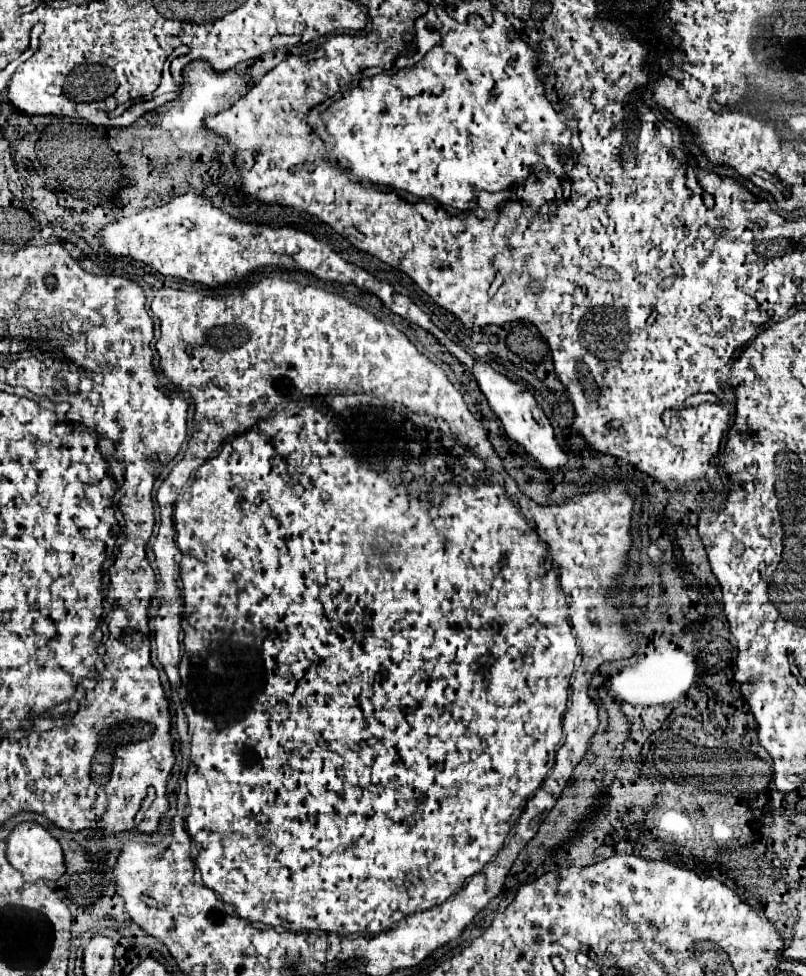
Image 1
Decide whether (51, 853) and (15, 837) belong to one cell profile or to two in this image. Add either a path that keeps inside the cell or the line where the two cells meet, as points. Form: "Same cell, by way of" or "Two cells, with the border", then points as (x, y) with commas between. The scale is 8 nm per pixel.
Same cell, by way of (33, 844)

